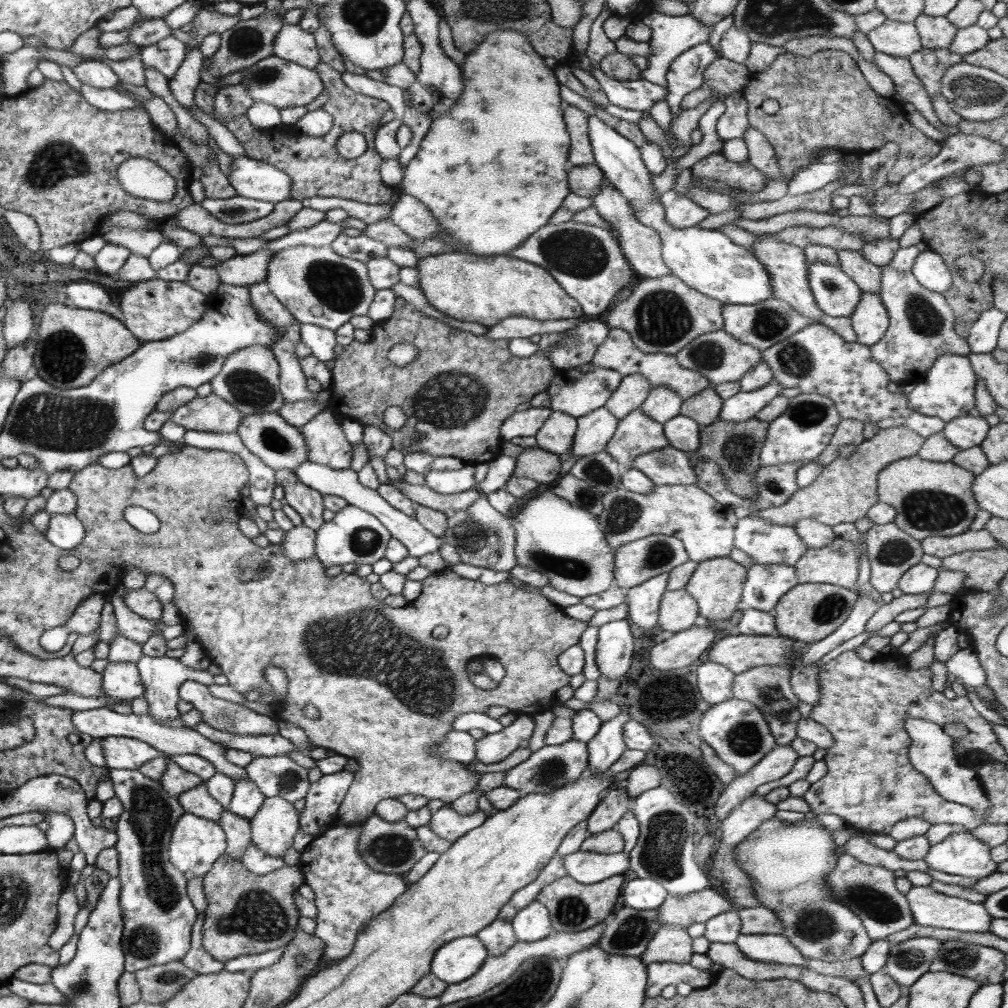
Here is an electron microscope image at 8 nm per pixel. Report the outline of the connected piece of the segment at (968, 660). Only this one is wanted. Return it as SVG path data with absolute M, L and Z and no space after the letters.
M971 647L958 650L955 655L945 662L947 672L956 676L966 688L980 688L987 684L987 676L979 663L976 653Z

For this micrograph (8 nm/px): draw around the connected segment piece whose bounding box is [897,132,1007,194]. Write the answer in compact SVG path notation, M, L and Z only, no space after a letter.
M958 132L947 137L941 151L931 160L931 163L920 165L900 180L897 192L900 194L916 193L921 188L934 182L934 180L949 176L949 174L965 168L965 166L975 166L975 164L986 164L987 162L1002 163L1005 152L1007 152L1007 146L999 142L994 142L989 138L982 138L981 136L974 136L973 134Z

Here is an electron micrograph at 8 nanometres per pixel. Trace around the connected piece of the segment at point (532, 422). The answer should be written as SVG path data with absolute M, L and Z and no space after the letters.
M531 407L512 414L500 427L502 442L508 442L517 436L535 436L548 417L550 417L549 408Z

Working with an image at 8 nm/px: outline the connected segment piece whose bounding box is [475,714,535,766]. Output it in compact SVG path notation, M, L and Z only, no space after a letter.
M518 714L510 726L503 727L500 732L488 734L475 742L476 761L484 764L500 763L506 760L520 746L521 740L529 740L535 727L531 715Z

